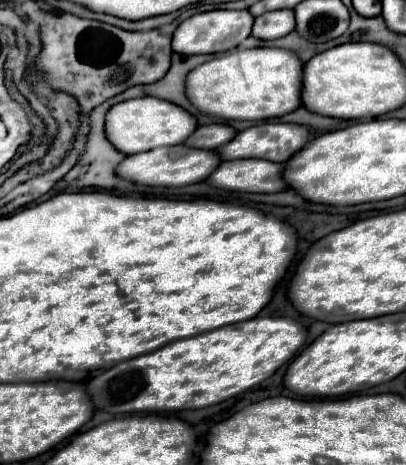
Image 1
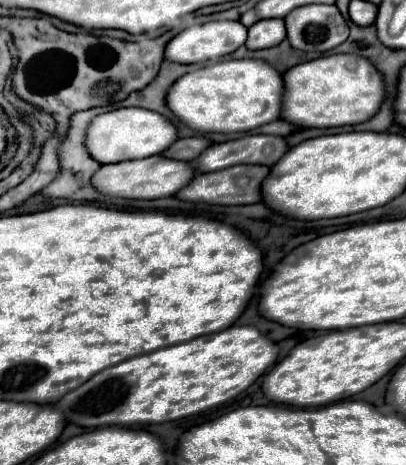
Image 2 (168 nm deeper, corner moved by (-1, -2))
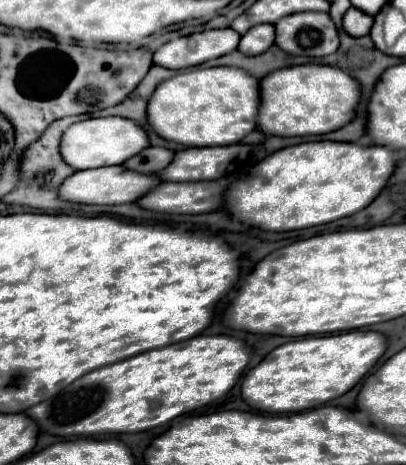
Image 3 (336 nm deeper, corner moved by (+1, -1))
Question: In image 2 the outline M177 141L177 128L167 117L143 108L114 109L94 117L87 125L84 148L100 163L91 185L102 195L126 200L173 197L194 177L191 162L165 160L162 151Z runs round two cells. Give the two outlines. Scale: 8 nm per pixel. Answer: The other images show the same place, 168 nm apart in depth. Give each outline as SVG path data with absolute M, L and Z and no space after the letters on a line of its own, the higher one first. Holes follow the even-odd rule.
M128 107L114 109L94 117L87 125L84 148L89 157L101 166L162 154L162 151L174 141L177 141L177 128L167 117L156 111Z
M161 154L151 155L145 159L121 161L121 163L101 165L91 177L91 185L102 195L126 200L162 199L173 197L194 177L191 162L165 160Z

